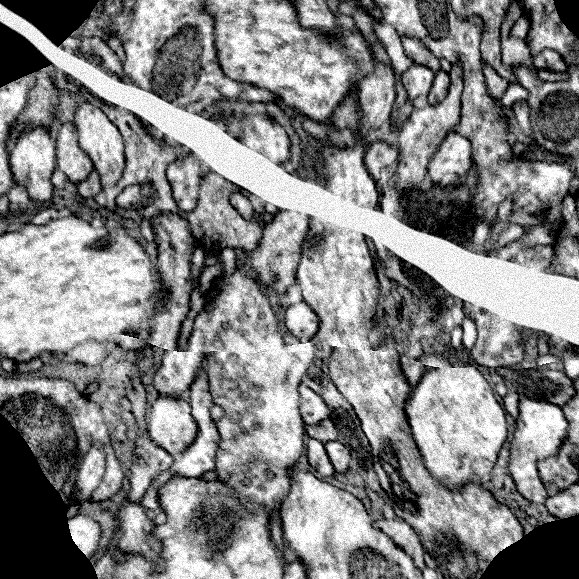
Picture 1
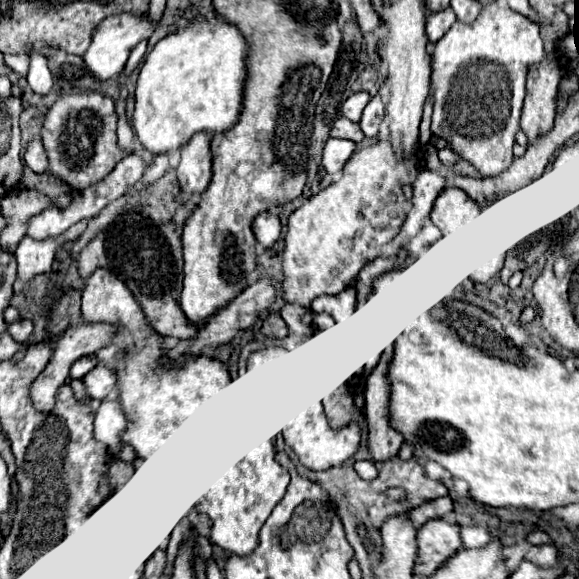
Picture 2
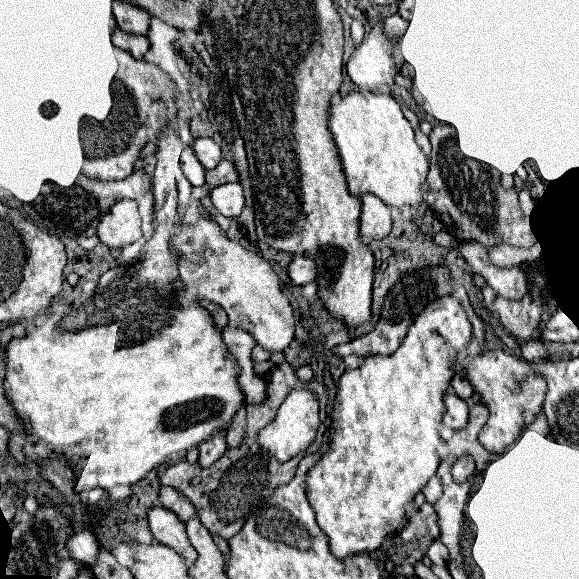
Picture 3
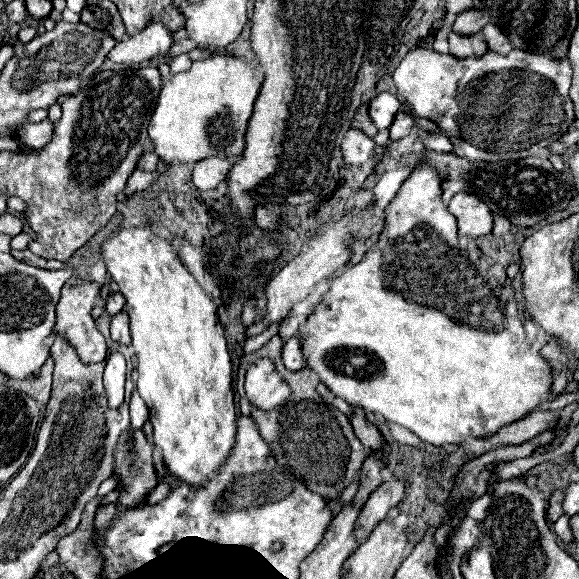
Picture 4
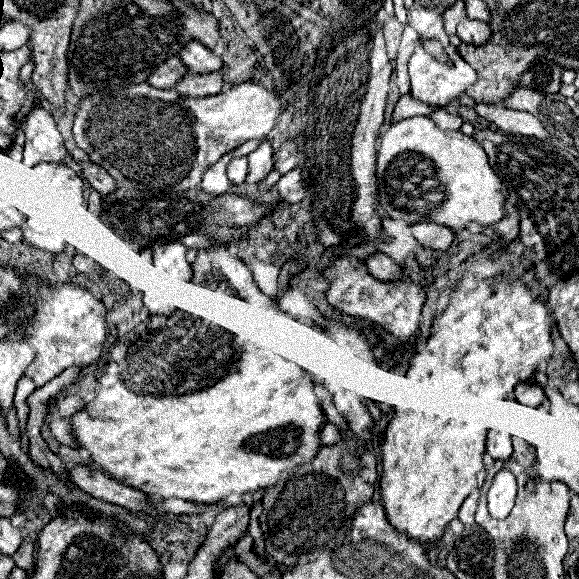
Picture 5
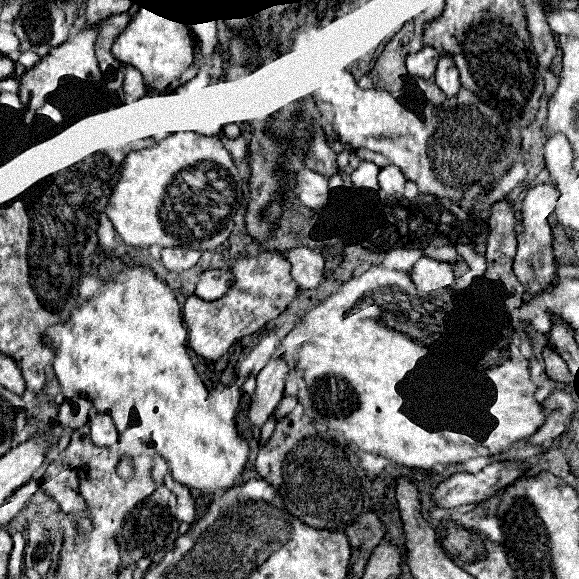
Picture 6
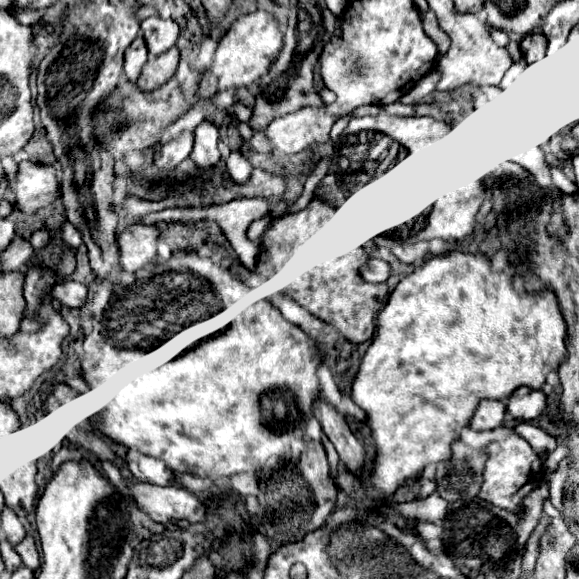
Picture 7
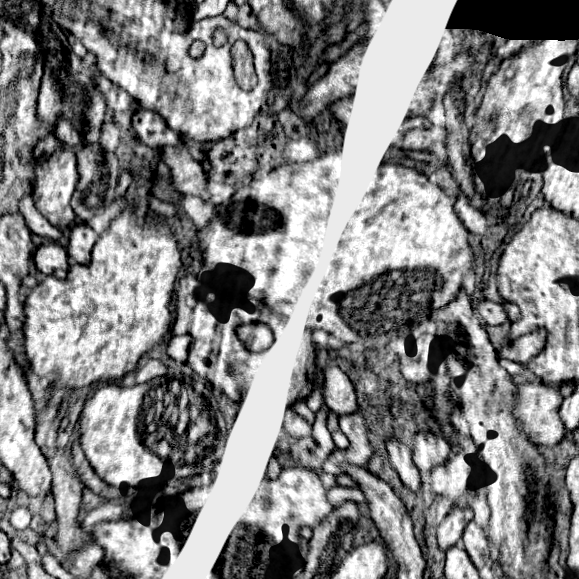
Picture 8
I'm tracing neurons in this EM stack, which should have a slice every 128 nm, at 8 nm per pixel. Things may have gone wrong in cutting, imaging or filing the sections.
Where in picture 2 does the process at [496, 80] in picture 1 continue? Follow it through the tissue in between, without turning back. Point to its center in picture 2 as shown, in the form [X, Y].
[22, 331]

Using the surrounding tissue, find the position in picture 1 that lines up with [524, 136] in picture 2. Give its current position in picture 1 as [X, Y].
[156, 524]

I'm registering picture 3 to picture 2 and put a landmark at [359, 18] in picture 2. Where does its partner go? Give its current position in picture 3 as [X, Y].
[217, 31]

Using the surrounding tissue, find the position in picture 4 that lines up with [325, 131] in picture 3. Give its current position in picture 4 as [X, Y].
[275, 83]

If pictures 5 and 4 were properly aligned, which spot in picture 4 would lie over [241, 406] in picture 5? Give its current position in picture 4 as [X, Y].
[364, 317]

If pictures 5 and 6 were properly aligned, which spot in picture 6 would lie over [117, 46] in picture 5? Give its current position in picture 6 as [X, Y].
[493, 41]

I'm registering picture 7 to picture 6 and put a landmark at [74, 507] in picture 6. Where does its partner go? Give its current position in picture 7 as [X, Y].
[546, 504]

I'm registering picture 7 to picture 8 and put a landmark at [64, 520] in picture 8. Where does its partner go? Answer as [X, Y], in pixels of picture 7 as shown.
[474, 78]

